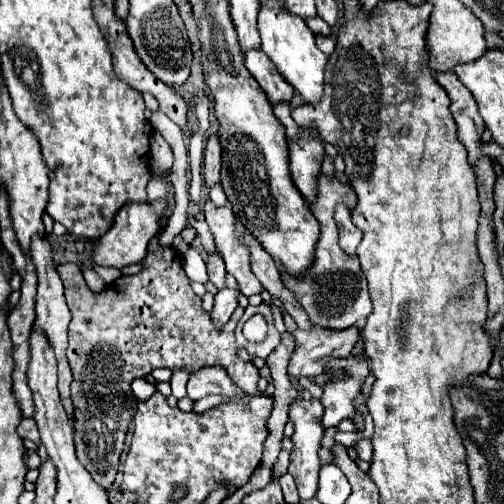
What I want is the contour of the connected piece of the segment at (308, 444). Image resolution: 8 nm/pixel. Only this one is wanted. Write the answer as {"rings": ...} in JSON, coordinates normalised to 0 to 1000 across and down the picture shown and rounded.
{"rings":[[[585,792],[573,808],[573,827],[585,843],[585,859],[577,867],[581,891],[577,891],[577,919],[573,919],[573,938],[581,942],[589,958],[589,974],[597,990],[621,990],[633,970],[633,931],[637,931],[637,911],[633,911],[633,891],[637,891],[637,871],[641,871],[641,804],[633,792]]]}

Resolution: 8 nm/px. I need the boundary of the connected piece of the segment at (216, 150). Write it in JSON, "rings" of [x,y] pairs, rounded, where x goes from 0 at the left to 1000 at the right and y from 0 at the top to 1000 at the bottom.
{"rings":[[[423,268],[411,280],[407,292],[407,312],[403,312],[403,347],[407,347],[407,367],[427,371],[438,363],[438,292],[435,292],[435,272]]]}

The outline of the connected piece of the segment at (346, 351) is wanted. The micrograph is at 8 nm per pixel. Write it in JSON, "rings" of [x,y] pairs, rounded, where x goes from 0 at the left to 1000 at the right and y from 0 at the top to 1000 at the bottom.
{"rings":[[[625,645],[617,657],[581,657],[589,688],[573,716],[573,748],[629,748],[641,744],[657,712],[692,708],[712,677],[712,653],[653,653]]]}

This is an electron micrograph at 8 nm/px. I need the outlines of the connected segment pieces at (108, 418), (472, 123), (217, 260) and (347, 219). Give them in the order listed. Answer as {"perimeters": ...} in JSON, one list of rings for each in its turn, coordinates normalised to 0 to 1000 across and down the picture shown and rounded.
{"perimeters":[[[[312,470],[296,486],[296,502],[284,518],[284,534],[272,546],[244,546],[228,562],[212,565],[200,581],[188,581],[173,569],[161,530],[153,522],[129,522],[113,530],[117,550],[129,569],[133,605],[141,613],[141,641],[137,641],[137,688],[133,708],[145,736],[141,760],[141,792],[149,804],[149,887],[153,907],[165,927],[181,938],[188,958],[216,970],[228,954],[236,903],[244,895],[244,875],[252,859],[252,843],[268,823],[272,792],[260,776],[260,756],[272,748],[296,744],[312,728],[331,728],[339,736],[367,732],[387,740],[403,728],[435,724],[442,728],[462,760],[494,788],[522,784],[514,772],[514,732],[502,720],[482,716],[470,704],[464,655],[482,625],[482,611],[472,609],[442,653],[431,653],[415,629],[415,621],[399,609],[399,589],[391,589],[375,565],[375,554],[359,526],[359,502],[339,490],[319,490]]],[[[899,141],[863,153],[895,192],[895,224],[911,248],[907,272],[931,300],[931,327],[942,331],[954,312],[954,268],[962,260],[962,244],[946,220],[946,204],[935,181],[907,157]]],[[[411,502],[411,542],[415,542],[415,554],[431,565],[431,573],[442,573],[442,554],[446,554],[446,522],[442,514],[431,506],[431,502]]],[[[673,403],[665,411],[665,438],[669,438],[669,450],[673,450],[673,486],[677,486],[677,494],[688,498],[688,506],[704,506],[704,494],[716,478],[720,458],[712,458],[712,450],[700,446],[688,407]]]]}

